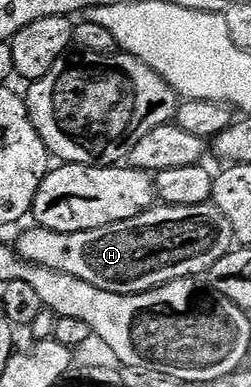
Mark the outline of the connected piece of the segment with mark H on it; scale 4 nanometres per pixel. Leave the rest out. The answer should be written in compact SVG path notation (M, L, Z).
M214 202L176 207L155 205L150 211L142 211L140 215L129 221L117 221L113 225L105 225L101 229L89 229L81 233L57 233L38 225L32 228L32 231L25 232L20 237L19 243L17 242L17 254L24 261L36 263L45 269L57 269L73 277L81 277L81 281L89 285L97 285L97 289L105 289L109 293L118 295L136 295L142 291L151 291L174 279L202 276L233 247L229 221L225 213L221 213L221 209L215 207Z

